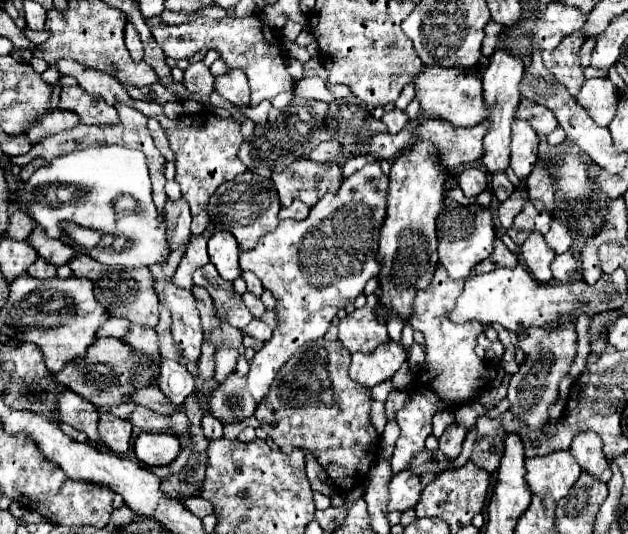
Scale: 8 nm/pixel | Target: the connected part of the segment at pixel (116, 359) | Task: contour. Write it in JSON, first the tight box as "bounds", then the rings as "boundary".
{"bounds":[55,337,159,407],"boundary":[[[109,337],[109,339],[97,339],[87,349],[85,357],[67,363],[65,369],[61,369],[55,377],[57,377],[57,383],[81,395],[89,403],[95,403],[97,407],[111,407],[111,405],[125,403],[127,401],[125,395],[131,393],[133,389],[157,383],[159,369],[149,367],[147,363],[139,365],[137,355],[133,353],[133,349],[129,349],[129,345],[125,345],[115,337]]]}

